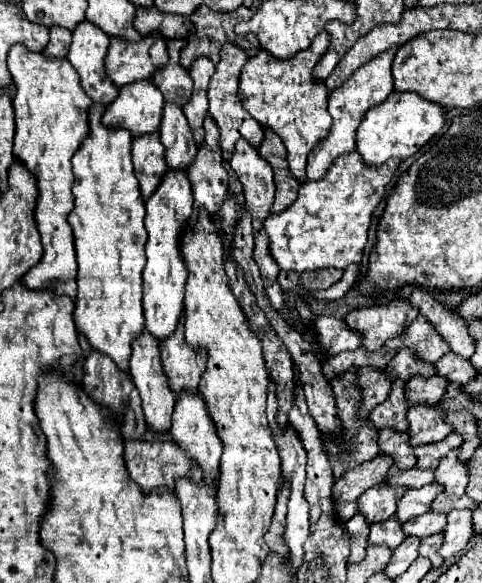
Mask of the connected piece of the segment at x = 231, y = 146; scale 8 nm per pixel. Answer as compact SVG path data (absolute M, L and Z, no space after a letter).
M223 45L221 51L219 51L219 57L221 61L217 63L217 71L215 75L211 77L211 83L209 83L209 91L207 91L207 97L209 97L209 113L213 117L213 121L217 123L219 127L219 133L221 133L221 151L223 151L223 165L227 167L229 171L229 193L237 199L237 205L243 207L245 205L245 199L241 195L241 183L237 181L235 173L229 169L229 157L231 153L235 151L235 143L239 139L245 139L247 143L251 143L255 149L259 149L261 141L263 141L263 129L261 125L249 117L249 113L243 109L241 101L239 101L239 93L237 93L237 85L239 85L239 73L241 73L241 67L245 65L247 61L247 55L237 47L237 45Z

